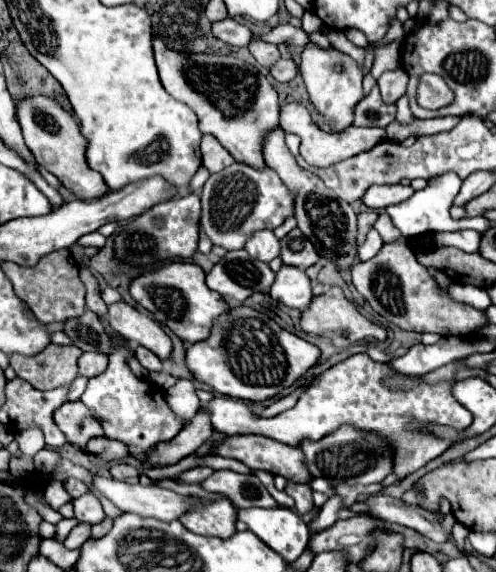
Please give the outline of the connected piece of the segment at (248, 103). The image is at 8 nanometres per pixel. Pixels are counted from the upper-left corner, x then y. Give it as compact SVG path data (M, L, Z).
M154 39L154 57L158 57L156 67L164 89L198 115L200 131L214 135L236 161L266 169L262 139L266 139L266 131L278 127L278 95L268 79L238 57L176 53L162 47L160 39Z

